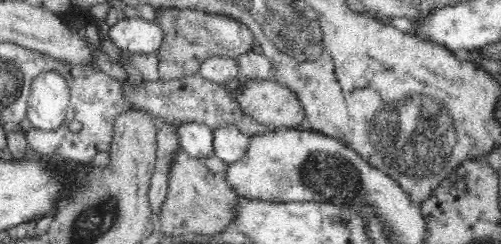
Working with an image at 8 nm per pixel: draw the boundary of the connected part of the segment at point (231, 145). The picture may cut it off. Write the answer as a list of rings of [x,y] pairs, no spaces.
[[[222,124],[213,128],[213,154],[225,166],[236,163],[247,152],[248,136],[230,124]]]

